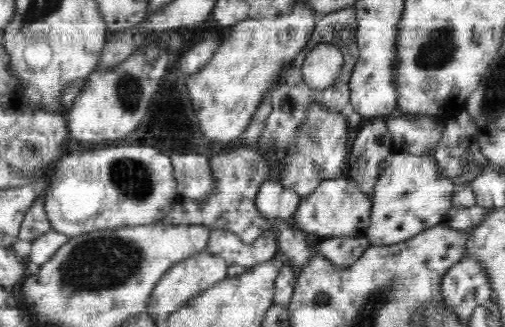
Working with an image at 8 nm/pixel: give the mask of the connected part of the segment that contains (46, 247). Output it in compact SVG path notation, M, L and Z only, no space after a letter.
M52 229L31 241L31 252L26 257L26 275L36 274L42 268L42 264L46 264L56 254L56 250L62 248L68 240L68 235Z

